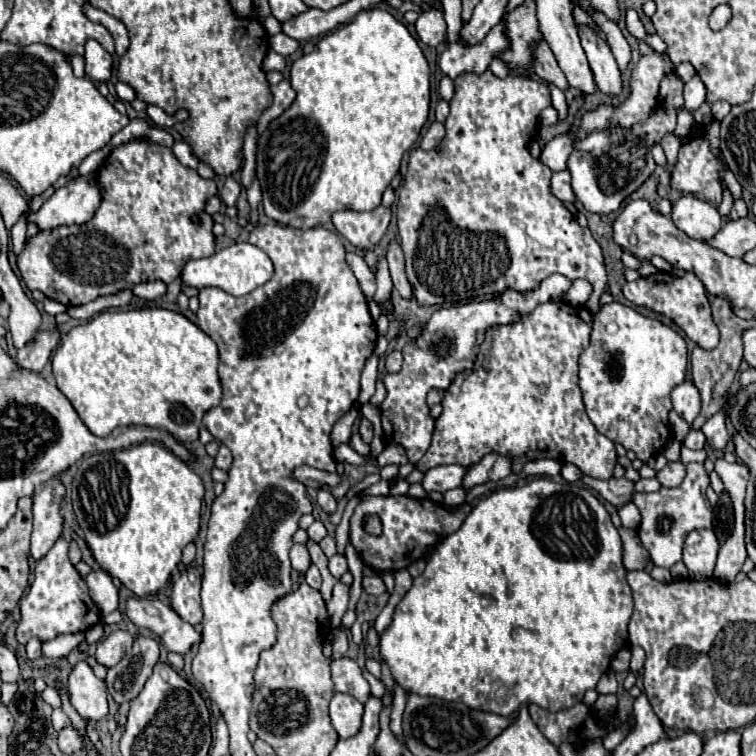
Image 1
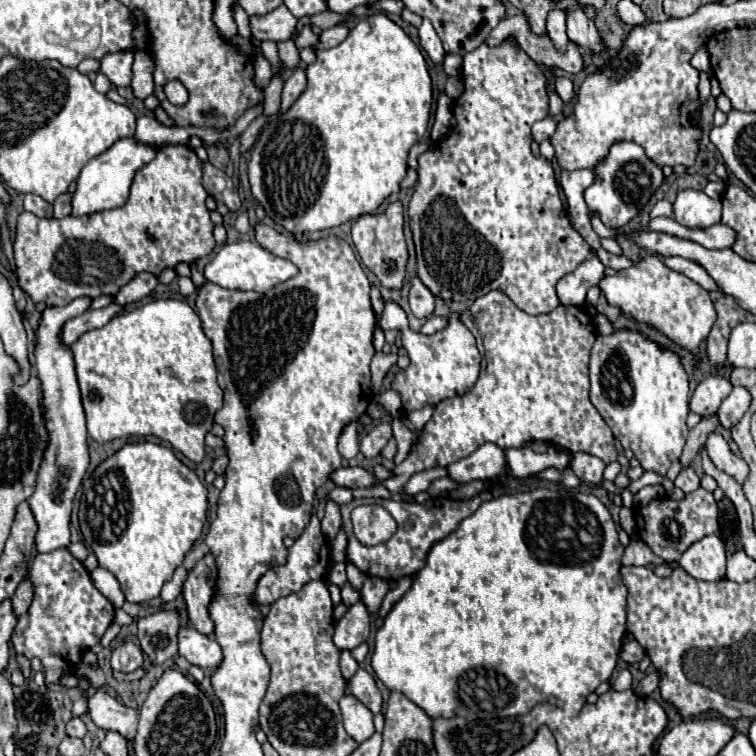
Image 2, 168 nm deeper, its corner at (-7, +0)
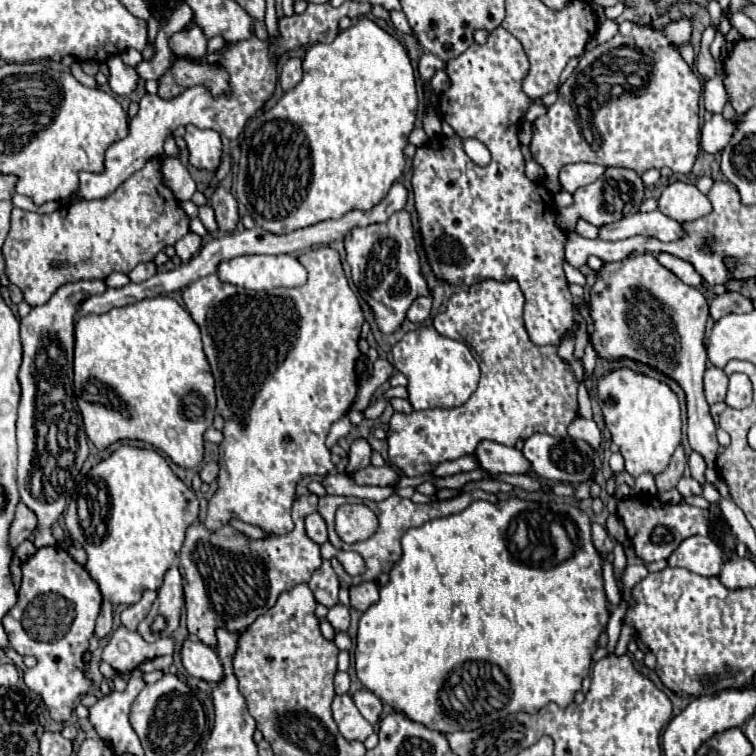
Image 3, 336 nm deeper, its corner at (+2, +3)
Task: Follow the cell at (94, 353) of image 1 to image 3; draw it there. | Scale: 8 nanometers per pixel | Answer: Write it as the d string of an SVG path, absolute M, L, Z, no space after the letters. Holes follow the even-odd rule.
M159 295L103 315L77 317L73 365L75 399L83 415L83 427L97 449L105 449L119 439L139 439L165 451L181 467L191 469L203 461L203 433L215 417L215 383L203 353L199 327L175 299Z

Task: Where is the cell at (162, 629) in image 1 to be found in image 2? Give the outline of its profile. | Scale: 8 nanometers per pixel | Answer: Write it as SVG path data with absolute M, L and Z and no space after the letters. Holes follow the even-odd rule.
M188 626L188 628L180 628L178 640L180 640L178 654L186 658L190 664L208 672L214 672L220 666L222 650L218 642L212 640L210 636L204 636Z

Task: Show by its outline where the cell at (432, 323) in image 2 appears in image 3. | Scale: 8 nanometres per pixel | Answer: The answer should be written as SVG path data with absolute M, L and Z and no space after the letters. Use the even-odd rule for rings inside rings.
M487 279L455 293L449 299L447 311L437 313L433 317L433 327L445 337L459 339L461 333L461 337L467 341L481 367L481 379L477 391L459 407L413 411L411 415L395 413L391 417L387 431L389 461L397 465L403 471L403 475L419 477L425 471L431 471L431 467L435 467L437 463L471 455L475 451L475 445L483 439L491 439L501 445L513 447L517 439L529 439L533 433L551 433L557 437L567 437L567 427L571 425L571 421L579 417L579 381L571 371L571 365L559 357L557 345L535 345L531 341L523 323L523 293L519 291L515 281L499 283Z

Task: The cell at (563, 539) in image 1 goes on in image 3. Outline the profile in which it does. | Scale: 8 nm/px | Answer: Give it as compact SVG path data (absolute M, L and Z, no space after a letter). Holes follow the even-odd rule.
M509 497L505 501L473 501L461 513L439 517L427 521L421 527L409 529L403 539L403 557L389 573L389 585L381 589L379 603L369 607L359 619L357 633L357 677L359 681L389 703L393 709L401 709L409 719L423 723L427 729L439 733L471 731L483 727L495 719L507 717L517 711L537 713L547 703L557 703L559 707L569 707L573 695L581 689L581 681L591 671L591 657L597 651L599 635L605 631L609 621L609 601L603 589L603 557L591 539L591 519L585 511L565 501L525 501L519 497Z

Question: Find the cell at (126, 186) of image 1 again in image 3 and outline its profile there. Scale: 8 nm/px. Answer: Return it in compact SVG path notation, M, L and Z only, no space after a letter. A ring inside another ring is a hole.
M153 157L105 199L93 203L75 201L49 215L15 207L11 213L11 229L3 243L9 283L17 285L25 301L35 307L45 305L65 283L107 279L115 271L129 273L137 263L153 261L167 245L175 245L181 237L191 233L187 213L173 195L167 201L163 191L171 189L163 183L159 157Z

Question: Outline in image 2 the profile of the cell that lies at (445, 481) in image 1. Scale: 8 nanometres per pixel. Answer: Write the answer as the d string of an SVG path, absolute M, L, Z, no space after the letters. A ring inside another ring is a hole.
M486 442L476 452L472 452L468 458L462 458L460 462L454 462L448 466L450 478L466 484L472 480L492 480L500 474L508 472L508 464L504 458L506 450Z

